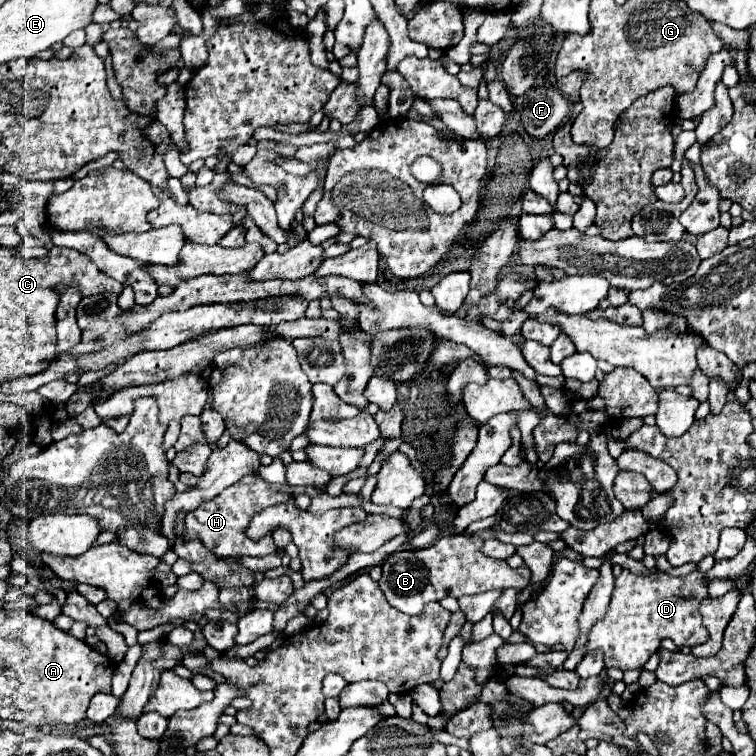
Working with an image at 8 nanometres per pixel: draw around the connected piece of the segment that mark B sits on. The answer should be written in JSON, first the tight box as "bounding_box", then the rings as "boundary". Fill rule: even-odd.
{"bounding_box":[379,534,529,616],"boundary":[[[447,534],[429,548],[393,552],[381,566],[383,574],[379,578],[379,588],[393,608],[411,616],[421,614],[425,604],[439,602],[445,596],[459,598],[463,594],[505,588],[523,590],[529,584],[529,570],[513,570],[505,560],[487,558],[487,554],[481,552],[483,542],[479,534]]]}

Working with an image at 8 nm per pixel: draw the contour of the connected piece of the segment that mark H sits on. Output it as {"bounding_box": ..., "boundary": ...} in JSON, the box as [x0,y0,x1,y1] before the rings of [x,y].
{"bounding_box":[185,474,291,558],"boundary":[[[259,474],[243,476],[235,486],[229,486],[227,490],[223,490],[215,500],[203,502],[203,506],[199,506],[199,510],[193,510],[191,514],[187,514],[185,516],[185,534],[187,534],[187,538],[203,540],[207,544],[207,548],[213,550],[221,558],[233,558],[233,556],[241,556],[241,554],[247,554],[247,556],[273,554],[277,548],[275,548],[271,536],[265,536],[259,542],[251,542],[247,538],[245,530],[247,530],[253,514],[261,512],[267,506],[285,502],[289,498],[291,498],[291,494],[273,492]]]}

